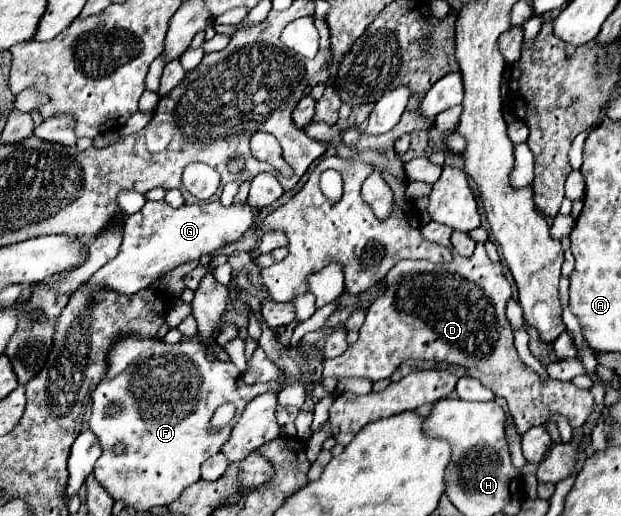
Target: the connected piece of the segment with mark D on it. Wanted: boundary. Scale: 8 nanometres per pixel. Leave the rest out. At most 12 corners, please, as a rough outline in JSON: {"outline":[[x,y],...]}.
{"outline":[[483,243],[397,263],[325,377],[379,381],[407,359],[467,367],[519,435],[593,413],[513,345],[511,285]]}

